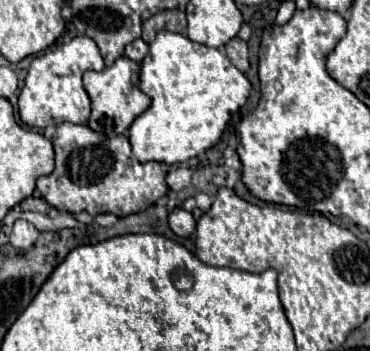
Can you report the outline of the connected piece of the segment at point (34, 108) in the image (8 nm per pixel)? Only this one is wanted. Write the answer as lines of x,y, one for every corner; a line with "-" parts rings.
77,36
71,42
49,48
43,54
39,54
27,72
23,90
19,94
19,116
23,124
45,128
49,124
61,124
61,122
75,122
85,124
91,112
91,100
83,88
81,76
85,70
103,70
105,62
97,50
97,44
89,36

